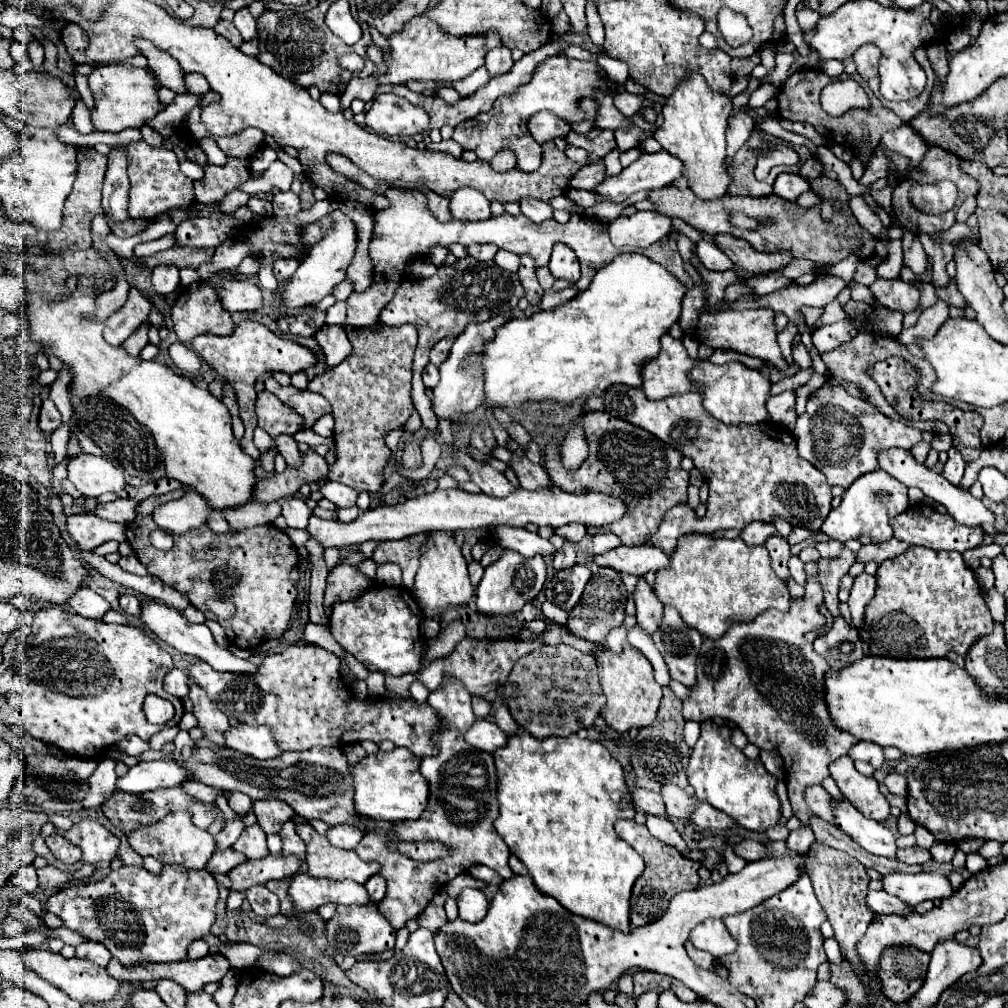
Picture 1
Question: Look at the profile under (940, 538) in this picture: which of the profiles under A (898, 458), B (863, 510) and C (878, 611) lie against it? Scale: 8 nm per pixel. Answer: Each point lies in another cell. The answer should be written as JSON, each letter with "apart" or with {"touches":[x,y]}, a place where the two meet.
{"A":{"touches":[961,523]},"B":{"touches":[895,518]},"C":{"touches":[935,549]}}

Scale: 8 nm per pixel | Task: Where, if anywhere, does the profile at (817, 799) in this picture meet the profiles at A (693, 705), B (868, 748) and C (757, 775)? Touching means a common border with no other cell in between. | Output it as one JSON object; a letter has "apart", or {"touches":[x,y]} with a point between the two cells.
{"A":{"touches":[805,798]},"B":"apart","C":"apart"}

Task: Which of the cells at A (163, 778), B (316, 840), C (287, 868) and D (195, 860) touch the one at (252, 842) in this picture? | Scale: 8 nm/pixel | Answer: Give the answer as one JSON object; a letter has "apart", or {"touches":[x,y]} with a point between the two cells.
{"A":"apart","B":"apart","C":{"touches":[257,858]},"D":"apart"}

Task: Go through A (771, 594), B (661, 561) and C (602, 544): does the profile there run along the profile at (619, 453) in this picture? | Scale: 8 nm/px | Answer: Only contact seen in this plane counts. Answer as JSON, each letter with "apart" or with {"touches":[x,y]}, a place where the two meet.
{"A":"apart","B":{"touches":[634,545]},"C":{"touches":[608,533]}}

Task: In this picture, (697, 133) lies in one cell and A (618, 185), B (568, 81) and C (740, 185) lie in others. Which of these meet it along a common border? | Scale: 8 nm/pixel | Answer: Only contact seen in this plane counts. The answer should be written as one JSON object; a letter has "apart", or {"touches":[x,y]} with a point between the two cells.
{"A":{"touches":[676,157]},"B":"apart","C":{"touches":[729,181]}}

